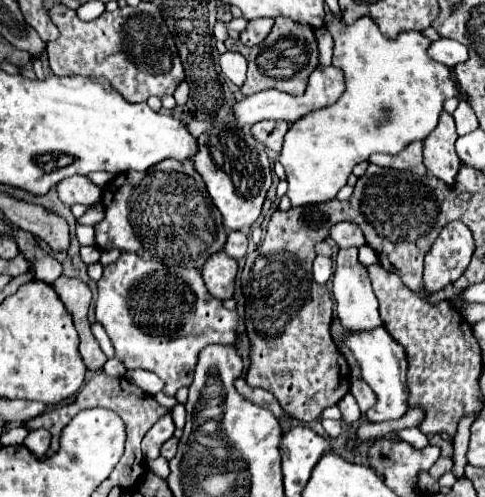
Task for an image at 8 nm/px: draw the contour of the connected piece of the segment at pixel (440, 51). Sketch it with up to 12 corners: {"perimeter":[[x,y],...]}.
{"perimeter":[[453,39],[429,45],[429,57],[447,67],[467,59],[465,45]]}

